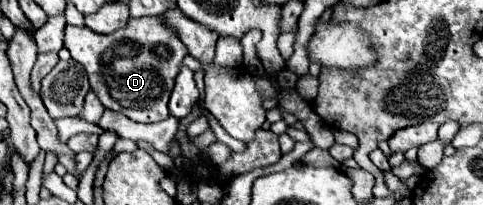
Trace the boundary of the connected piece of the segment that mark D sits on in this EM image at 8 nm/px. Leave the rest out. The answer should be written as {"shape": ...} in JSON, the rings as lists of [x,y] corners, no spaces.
{"shape":[[[161,17],[131,19],[127,27],[111,35],[99,35],[87,27],[67,25],[65,47],[79,61],[91,81],[91,89],[99,101],[137,123],[157,123],[169,117],[167,101],[175,83],[179,65],[187,55],[187,47],[167,29]]]}

